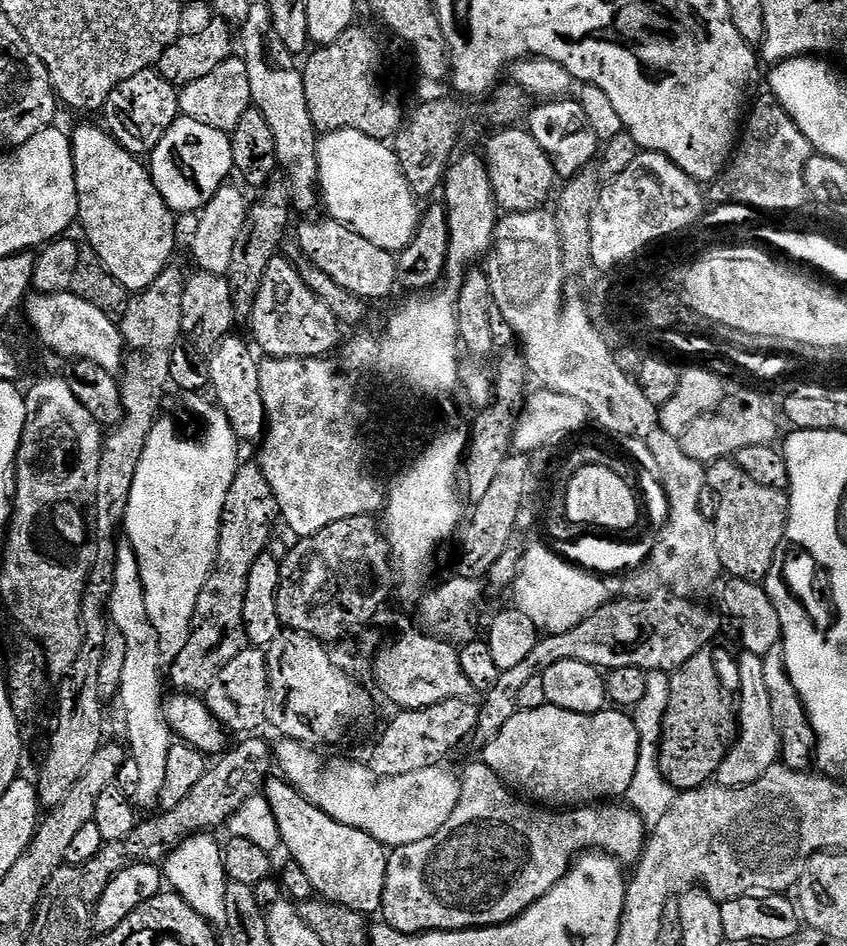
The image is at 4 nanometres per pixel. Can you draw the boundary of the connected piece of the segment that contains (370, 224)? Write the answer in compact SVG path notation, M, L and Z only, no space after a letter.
M358 130L323 133L316 142L316 169L320 175L318 192L331 219L354 229L362 234L362 238L374 242L374 246L382 246L382 250L393 254L399 254L412 241L420 224L422 208L416 205L419 204L418 197L406 182L395 151L385 141L370 138Z

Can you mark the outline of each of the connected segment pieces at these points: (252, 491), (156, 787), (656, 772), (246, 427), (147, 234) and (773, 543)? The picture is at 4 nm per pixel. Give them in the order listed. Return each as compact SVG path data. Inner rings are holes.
M252 462L252 464L241 463L236 470L236 477L230 486L230 490L226 494L226 502L222 510L222 518L220 519L220 537L218 538L218 554L216 555L216 565L212 567L212 572L206 578L206 586L202 586L202 594L198 594L198 602L194 606L194 618L192 625L188 631L186 638L186 646L182 646L182 654L178 654L176 660L171 661L170 668L172 668L172 680L170 676L170 684L172 684L177 693L180 694L203 694L210 686L210 682L214 682L214 678L218 678L218 673L222 670L222 666L226 666L233 658L238 658L238 654L242 654L244 648L249 647L248 635L244 629L242 622L242 602L246 600L246 582L250 578L250 569L254 567L254 562L258 562L258 558L263 552L269 551L268 539L272 536L272 523L278 520L278 509L276 506L276 495L274 490L270 490L270 482L266 482L266 474L260 471L259 463Z
M127 542L116 545L114 582L108 599L107 615L111 627L122 630L122 638L126 638L126 667L122 669L118 705L124 711L124 720L128 723L127 747L130 749L130 759L138 762L138 790L134 804L137 809L143 810L151 804L155 805L160 799L162 782L166 782L166 754L174 743L174 733L168 727L162 709L166 698L166 680L165 677L164 680L160 677L160 639L156 637L156 631L146 614L146 600L136 552Z
M652 672L646 678L645 697L632 709L631 718L639 734L639 752L637 769L634 770L634 779L630 782L630 790L625 796L627 805L635 809L643 819L647 829L652 829L659 823L673 804L676 790L672 784L666 782L660 768L660 740L664 729L666 706L669 705L671 677L666 672Z
M239 334L228 336L208 356L210 392L216 395L215 403L226 414L236 439L241 442L259 441L268 426L266 406L262 402L262 390L258 386L260 360L257 353L250 347L249 341L245 340Z
M84 124L81 128L71 129L72 158L74 160L74 182L78 190L79 227L84 227L87 247L98 254L102 266L122 282L122 286L130 294L146 290L162 270L173 263L172 251L176 248L177 217L166 206L162 194L152 181L152 173L144 168L139 159L127 152L117 142L112 133L103 127L95 128L92 124Z
M727 458L709 463L706 468L706 484L716 495L714 531L721 569L729 577L763 582L772 564L777 563L776 551L785 543L788 525L788 493L754 482L736 464Z

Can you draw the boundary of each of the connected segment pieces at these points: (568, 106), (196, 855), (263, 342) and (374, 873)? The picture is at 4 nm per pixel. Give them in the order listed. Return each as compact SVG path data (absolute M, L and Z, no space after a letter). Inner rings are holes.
M552 98L547 102L540 102L540 105L530 112L526 116L528 133L532 135L534 142L538 142L538 146L542 146L542 150L546 150L546 158L550 158L557 177L577 176L597 159L602 142L594 134L594 126L590 126L590 121L586 119L579 99Z
M208 834L185 836L162 864L162 876L167 887L177 892L191 908L213 926L226 925L226 890L230 883L224 874L224 854L221 841Z
M277 254L270 266L266 266L266 274L262 274L262 286L258 286L258 298L254 298L254 310L250 317L252 323L251 339L256 339L255 347L265 357L281 360L282 358L310 358L311 356L327 357L328 352L336 348L340 340L342 325L340 319L326 306L306 282L302 282L300 269L295 263L283 260Z
M269 775L264 781L262 796L276 819L283 849L286 848L293 863L302 866L321 899L365 916L380 912L388 865L387 851L382 844L364 831L330 818L279 775Z

